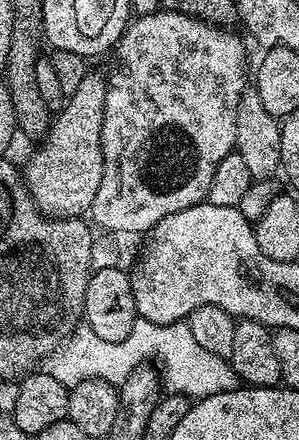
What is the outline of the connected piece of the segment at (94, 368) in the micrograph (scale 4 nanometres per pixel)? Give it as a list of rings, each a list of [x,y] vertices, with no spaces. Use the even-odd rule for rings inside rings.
[[[82,324],[66,339],[64,345],[45,359],[45,373],[56,376],[67,388],[80,384],[84,380],[100,378],[111,384],[121,384],[128,375],[135,373],[145,358],[159,358],[162,361],[162,378],[166,381],[166,390],[175,394],[184,394],[187,399],[197,400],[213,394],[222,394],[239,385],[238,373],[221,354],[208,352],[196,342],[189,325],[169,326],[139,325],[128,337],[119,342],[100,340],[96,332]]]

